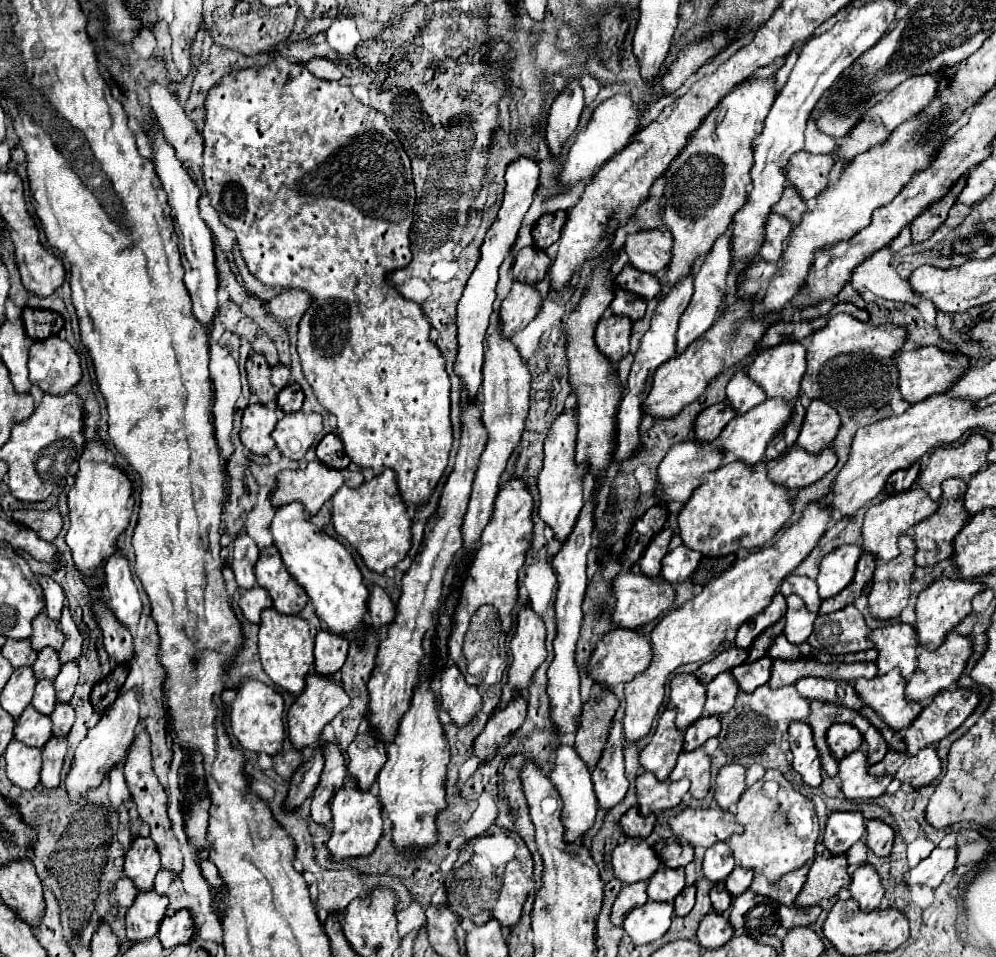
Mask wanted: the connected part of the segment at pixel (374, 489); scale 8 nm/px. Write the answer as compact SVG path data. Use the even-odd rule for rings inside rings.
M390 469L356 489L346 485L340 487L340 491L332 497L332 523L336 533L354 545L368 569L376 573L396 567L396 563L400 563L412 547L412 519L406 513L406 503L400 495L396 475Z

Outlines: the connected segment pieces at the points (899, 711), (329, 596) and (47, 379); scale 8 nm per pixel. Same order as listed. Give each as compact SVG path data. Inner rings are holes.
M890 671L874 679L856 679L854 691L864 707L876 711L890 729L900 731L908 729L918 711L922 711L922 705L904 699L904 683L906 679L900 671Z
M298 501L294 503L288 503L288 505L282 505L276 509L276 515L270 523L270 535L274 537L274 545L276 549L280 551L282 555L282 561L286 565L286 569L290 571L290 575L308 591L308 597L312 599L314 603L314 609L316 609L316 615L320 617L320 621L324 621L324 625L332 631L332 633L338 633L338 635L350 635L354 633L356 637L362 639L362 633L364 633L364 621L362 621L362 615L366 613L366 599L368 599L368 613L366 613L366 621L374 627L380 627L380 625L388 625L392 619L394 619L394 603L390 601L390 597L386 595L386 591L382 587L376 587L376 585L370 585L366 587L364 585L364 579L362 579L362 573L358 571L352 555L346 551L346 547L336 541L334 537L326 535L322 529L318 529L306 515L304 511L304 505L300 505Z
M58 335L32 343L28 369L32 385L54 395L70 391L82 377L76 351Z

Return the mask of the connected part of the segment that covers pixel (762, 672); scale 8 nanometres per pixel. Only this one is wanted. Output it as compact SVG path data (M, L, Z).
M762 657L754 663L742 663L734 669L730 669L730 673L736 679L740 691L752 693L756 687L764 685L770 679L770 665L772 665L772 659Z

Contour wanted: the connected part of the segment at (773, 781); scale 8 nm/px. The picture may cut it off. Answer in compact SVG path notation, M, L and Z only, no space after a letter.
M766 771L760 781L744 791L736 805L736 821L744 827L744 833L732 835L726 841L736 865L764 875L770 883L814 859L814 847L820 835L814 803L794 791L780 771Z

